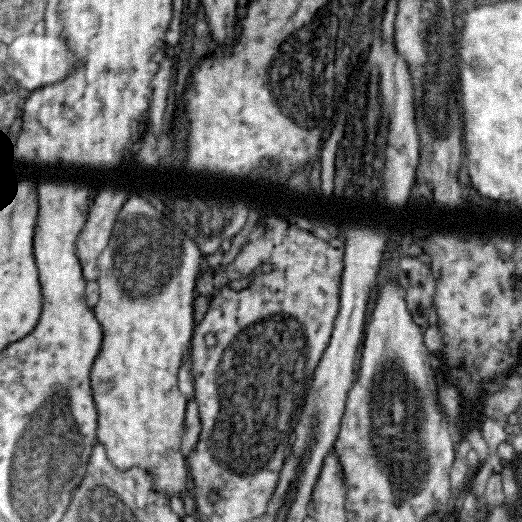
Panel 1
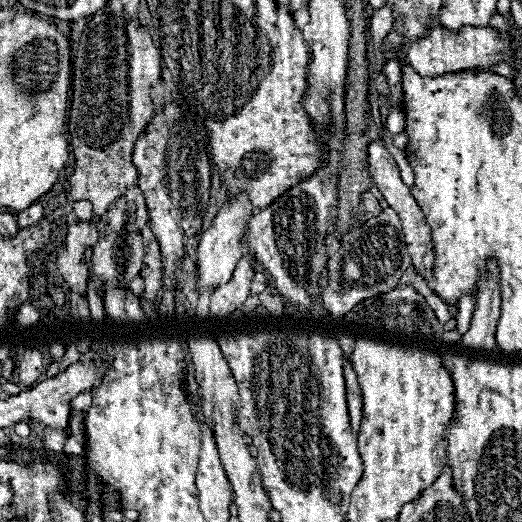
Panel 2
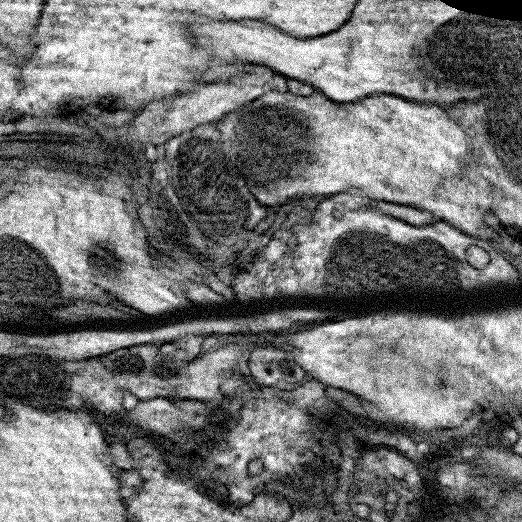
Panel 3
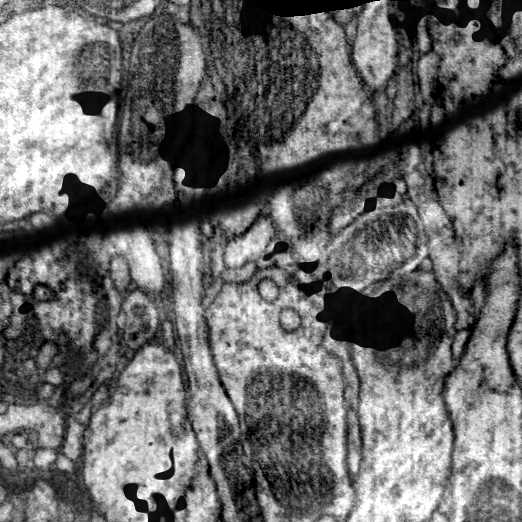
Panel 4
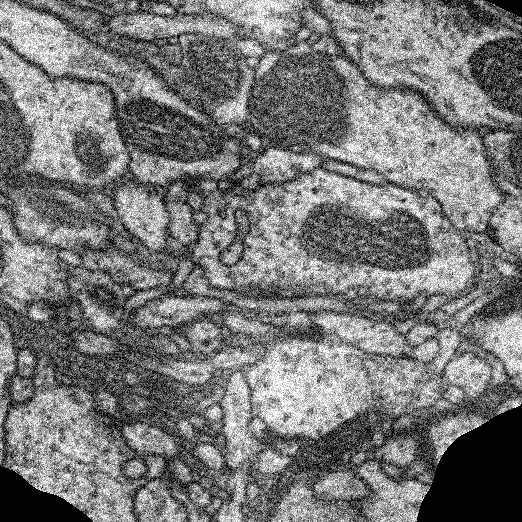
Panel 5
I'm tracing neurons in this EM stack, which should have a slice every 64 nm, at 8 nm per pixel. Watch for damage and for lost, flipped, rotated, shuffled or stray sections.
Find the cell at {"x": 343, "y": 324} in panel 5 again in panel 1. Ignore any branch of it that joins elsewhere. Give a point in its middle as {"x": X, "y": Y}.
{"x": 328, "y": 497}

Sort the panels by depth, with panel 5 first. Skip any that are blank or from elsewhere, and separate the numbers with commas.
5, 2, 4, 3, 1

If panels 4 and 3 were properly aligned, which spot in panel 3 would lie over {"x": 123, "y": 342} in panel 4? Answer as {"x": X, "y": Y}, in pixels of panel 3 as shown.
{"x": 298, "y": 382}

